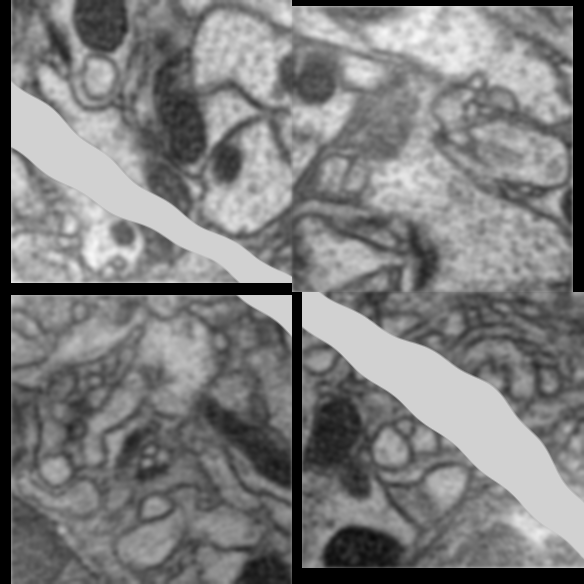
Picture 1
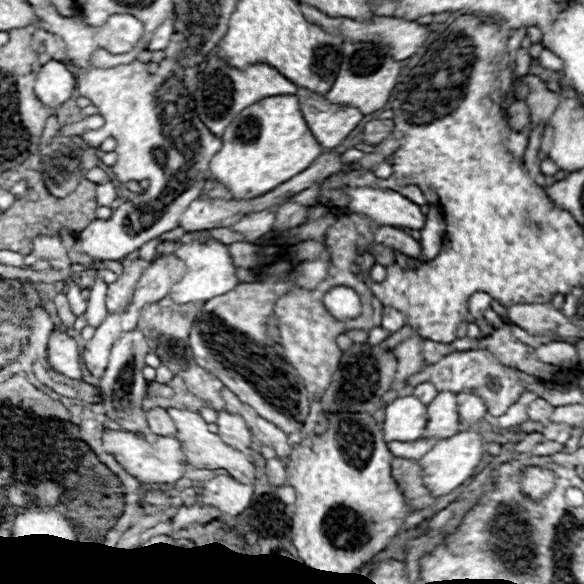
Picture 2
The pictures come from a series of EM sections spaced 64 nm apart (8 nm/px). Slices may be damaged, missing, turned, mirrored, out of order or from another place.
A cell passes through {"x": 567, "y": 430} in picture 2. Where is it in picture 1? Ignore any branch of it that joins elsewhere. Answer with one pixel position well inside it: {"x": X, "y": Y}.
{"x": 562, "y": 433}

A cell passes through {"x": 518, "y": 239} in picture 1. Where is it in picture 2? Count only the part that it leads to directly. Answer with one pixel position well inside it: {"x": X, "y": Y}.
{"x": 501, "y": 235}

